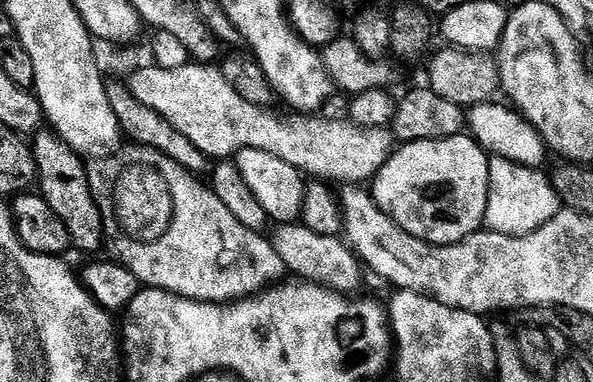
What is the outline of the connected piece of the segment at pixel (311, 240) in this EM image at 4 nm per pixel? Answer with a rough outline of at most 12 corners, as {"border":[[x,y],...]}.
{"border":[[283,223],[271,234],[286,270],[342,295],[363,269],[340,236]]}

